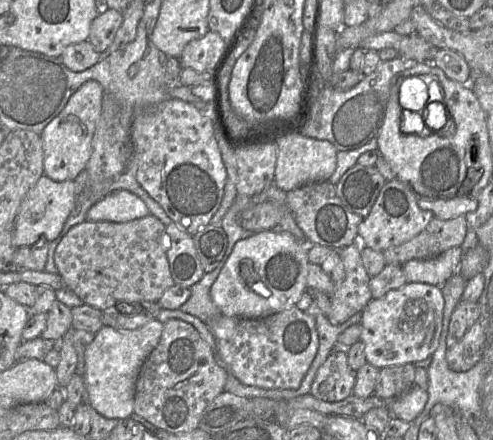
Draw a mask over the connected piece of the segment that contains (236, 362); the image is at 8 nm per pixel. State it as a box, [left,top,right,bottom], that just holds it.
[207,306,319,389]

